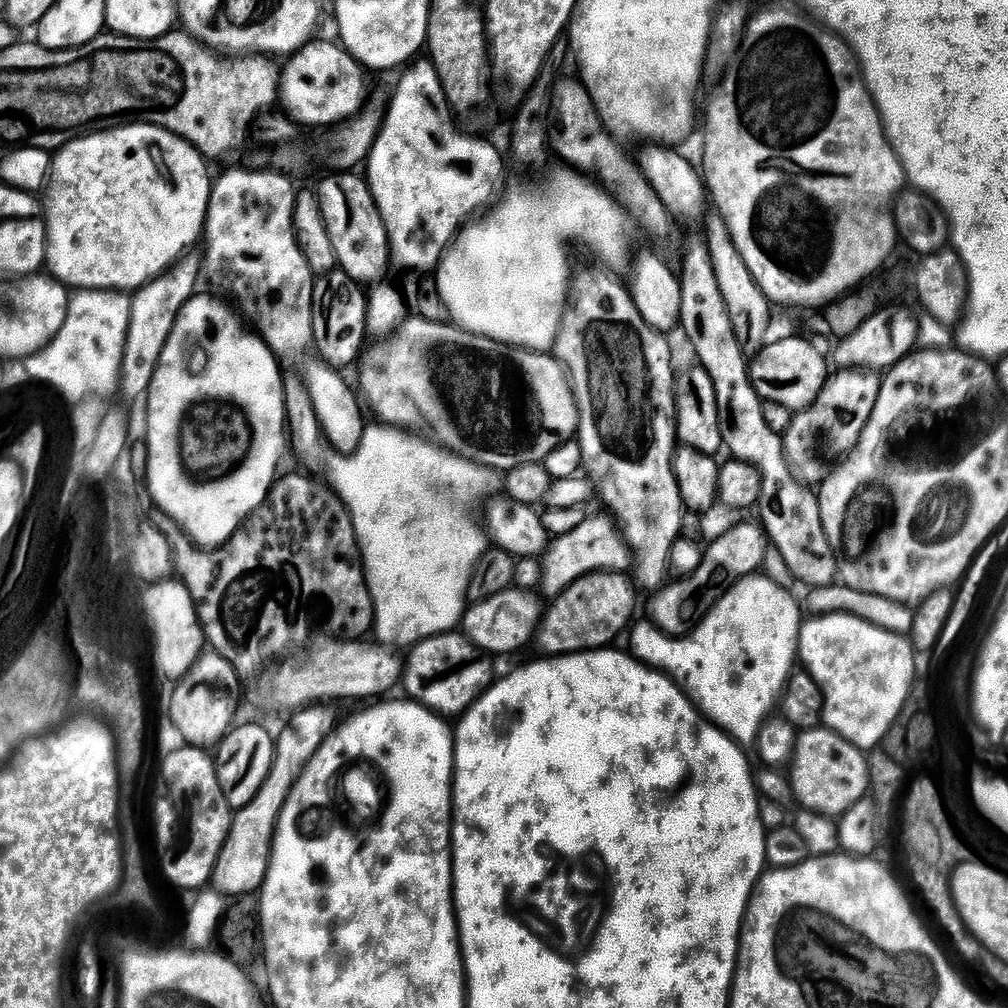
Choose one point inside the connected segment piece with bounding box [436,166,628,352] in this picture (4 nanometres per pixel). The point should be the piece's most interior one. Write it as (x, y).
(508, 278)

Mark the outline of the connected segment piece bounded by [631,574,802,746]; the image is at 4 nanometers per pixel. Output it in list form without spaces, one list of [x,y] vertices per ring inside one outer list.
[[[768,575],[744,576],[707,609],[706,615],[687,636],[673,638],[661,632],[651,622],[640,625],[637,623],[631,629],[632,644],[636,647],[635,655],[643,663],[663,672],[668,679],[673,680],[701,713],[716,727],[727,732],[737,744],[755,745],[760,739],[761,728],[771,717],[768,715],[771,714],[772,707],[775,704],[777,707],[784,686],[794,671],[792,663],[797,663],[798,660],[802,608],[792,594],[789,589],[772,581]]]

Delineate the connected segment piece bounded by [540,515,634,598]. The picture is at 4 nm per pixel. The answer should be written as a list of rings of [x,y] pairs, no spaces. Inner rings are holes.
[[[609,516],[587,517],[577,530],[557,537],[541,561],[541,591],[548,598],[561,595],[579,577],[597,571],[629,571],[634,557],[615,521]]]

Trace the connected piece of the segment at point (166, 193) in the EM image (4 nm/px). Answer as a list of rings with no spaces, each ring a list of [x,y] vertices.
[[[125,124],[108,131],[77,136],[75,140],[69,141],[52,156],[52,170],[46,185],[48,201],[45,199],[42,204],[44,218],[48,221],[46,264],[49,269],[52,267],[51,275],[72,290],[140,290],[157,277],[163,276],[185,255],[184,248],[190,247],[205,231],[214,180],[211,175],[208,177],[208,168],[204,164],[207,164],[205,157],[200,155],[193,144],[158,125]]]

